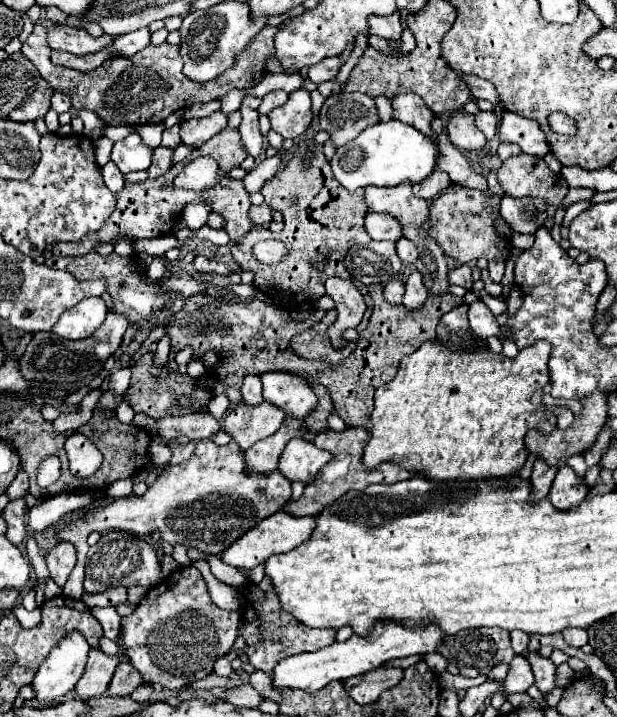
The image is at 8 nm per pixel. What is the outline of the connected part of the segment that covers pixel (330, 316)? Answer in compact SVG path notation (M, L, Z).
M330 309L322 321L318 321L314 327L306 329L304 333L296 335L292 339L292 347L298 355L302 357L308 357L308 359L324 359L328 361L330 365L338 365L342 363L342 359L346 359L350 355L350 351L356 347L352 341L348 341L344 347L336 349L332 347L332 341L326 333L326 329L336 321L336 309Z

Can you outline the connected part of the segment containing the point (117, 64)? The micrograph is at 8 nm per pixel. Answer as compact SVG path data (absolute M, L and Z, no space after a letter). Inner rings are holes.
M36 25L32 35L22 45L22 55L30 59L40 75L50 83L54 91L60 91L72 99L72 107L94 111L100 119L104 119L108 125L144 125L144 123L162 123L172 111L190 107L194 103L206 103L212 99L222 99L232 89L248 89L254 87L262 77L266 75L266 57L274 55L274 33L278 27L264 27L246 51L238 55L238 63L230 67L230 71L224 71L218 79L212 79L210 83L194 83L192 79L186 79L182 73L182 57L180 47L162 43L162 45L148 45L146 49L138 51L130 57L116 57L104 61L94 71L76 71L68 67L54 65L50 61L50 49L46 47L46 29L42 25Z

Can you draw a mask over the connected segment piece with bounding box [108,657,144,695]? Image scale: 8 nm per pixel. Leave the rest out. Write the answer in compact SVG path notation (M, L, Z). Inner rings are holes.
M128 657L116 667L112 683L108 687L108 695L130 695L136 687L144 683L142 675L128 663Z

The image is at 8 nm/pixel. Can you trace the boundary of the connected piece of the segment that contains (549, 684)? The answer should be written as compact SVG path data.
M532 651L532 653L526 653L524 655L528 659L528 663L532 665L532 673L534 673L534 679L536 679L536 687L542 691L542 693L548 693L550 689L554 689L554 675L556 675L556 665L542 657L538 651Z

